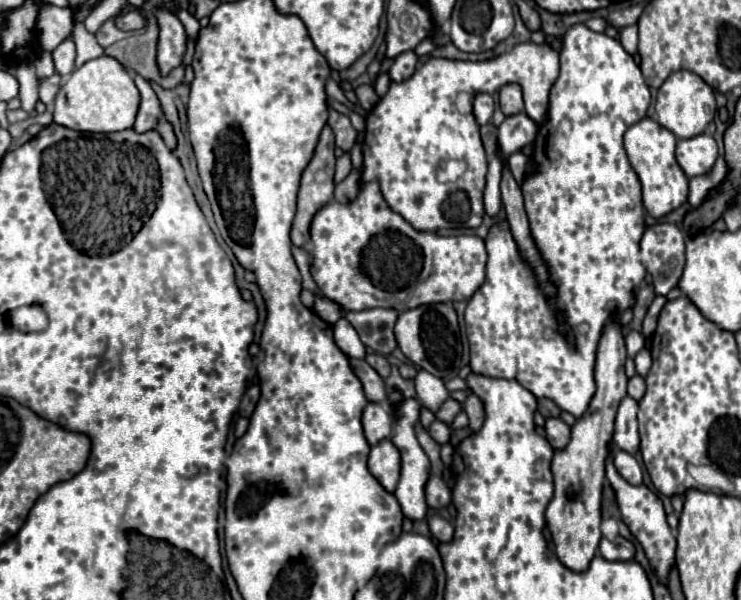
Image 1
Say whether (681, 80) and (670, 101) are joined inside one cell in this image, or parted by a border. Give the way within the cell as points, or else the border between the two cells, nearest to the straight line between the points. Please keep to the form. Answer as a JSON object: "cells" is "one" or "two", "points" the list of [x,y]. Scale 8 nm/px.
{"cells":"one","points":[[677,91]]}

